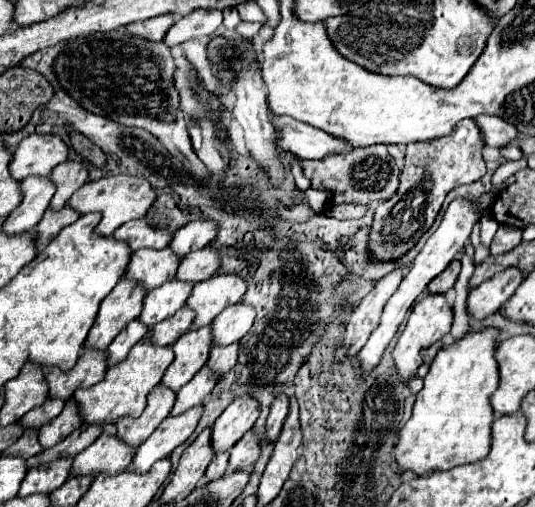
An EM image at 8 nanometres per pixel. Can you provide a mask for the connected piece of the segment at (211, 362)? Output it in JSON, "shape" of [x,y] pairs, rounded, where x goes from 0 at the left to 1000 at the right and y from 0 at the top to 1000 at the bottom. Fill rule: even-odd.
{"shape":[[[430,679],[430,682],[422,682],[422,686],[396,686],[385,722],[389,722],[400,738],[411,742],[411,738],[426,734],[430,726],[437,726],[441,702],[445,702],[445,679]]]}

